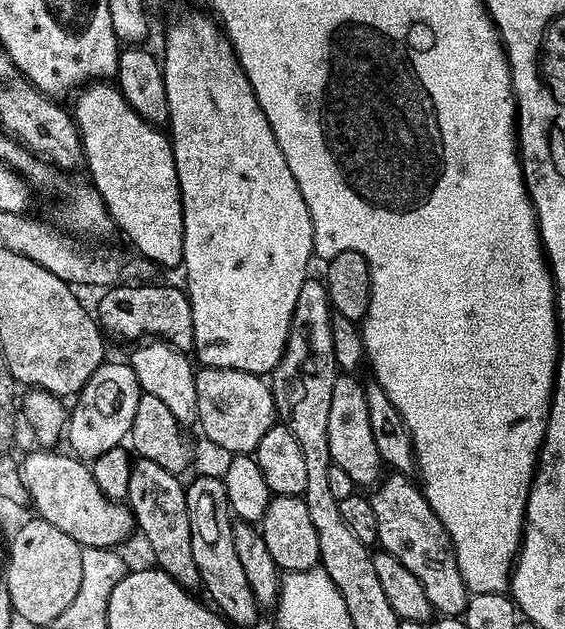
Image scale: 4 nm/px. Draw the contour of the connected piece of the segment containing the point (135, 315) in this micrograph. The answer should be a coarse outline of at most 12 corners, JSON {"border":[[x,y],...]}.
{"border":[[124,284],[102,291],[97,321],[130,344],[190,351],[186,289]]}

